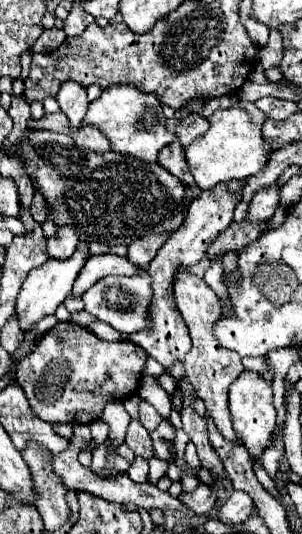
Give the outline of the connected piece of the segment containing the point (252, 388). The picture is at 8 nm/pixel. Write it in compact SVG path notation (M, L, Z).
M242 371L238 375L238 379L230 385L230 413L232 413L232 425L236 435L242 439L244 447L248 449L248 453L258 459L274 433L276 427L276 409L272 403L272 383L266 381L262 375L252 373L252 371Z

